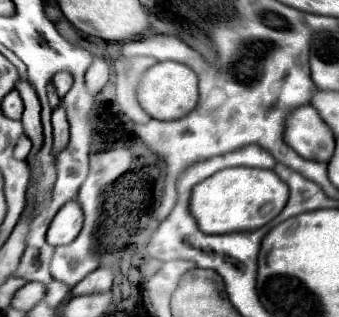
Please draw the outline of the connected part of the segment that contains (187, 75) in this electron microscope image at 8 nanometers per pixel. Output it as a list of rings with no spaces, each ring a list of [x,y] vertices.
[[[158,62],[142,74],[136,88],[136,96],[148,116],[156,120],[176,120],[178,116],[186,116],[186,112],[194,110],[194,104],[198,102],[198,78],[194,70],[190,70],[186,64]]]

